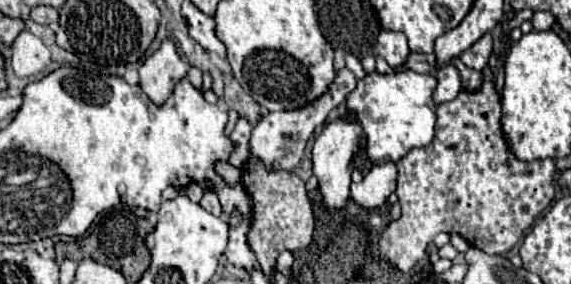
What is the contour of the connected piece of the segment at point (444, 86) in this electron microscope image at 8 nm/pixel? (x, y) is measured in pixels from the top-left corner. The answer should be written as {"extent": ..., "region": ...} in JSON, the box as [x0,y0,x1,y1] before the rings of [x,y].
{"extent":[434,66,462,104],"region":[[[440,66],[434,74],[434,78],[438,80],[436,88],[434,88],[434,102],[442,104],[442,102],[450,102],[458,96],[458,92],[462,90],[460,84],[460,74],[454,66]]]}

